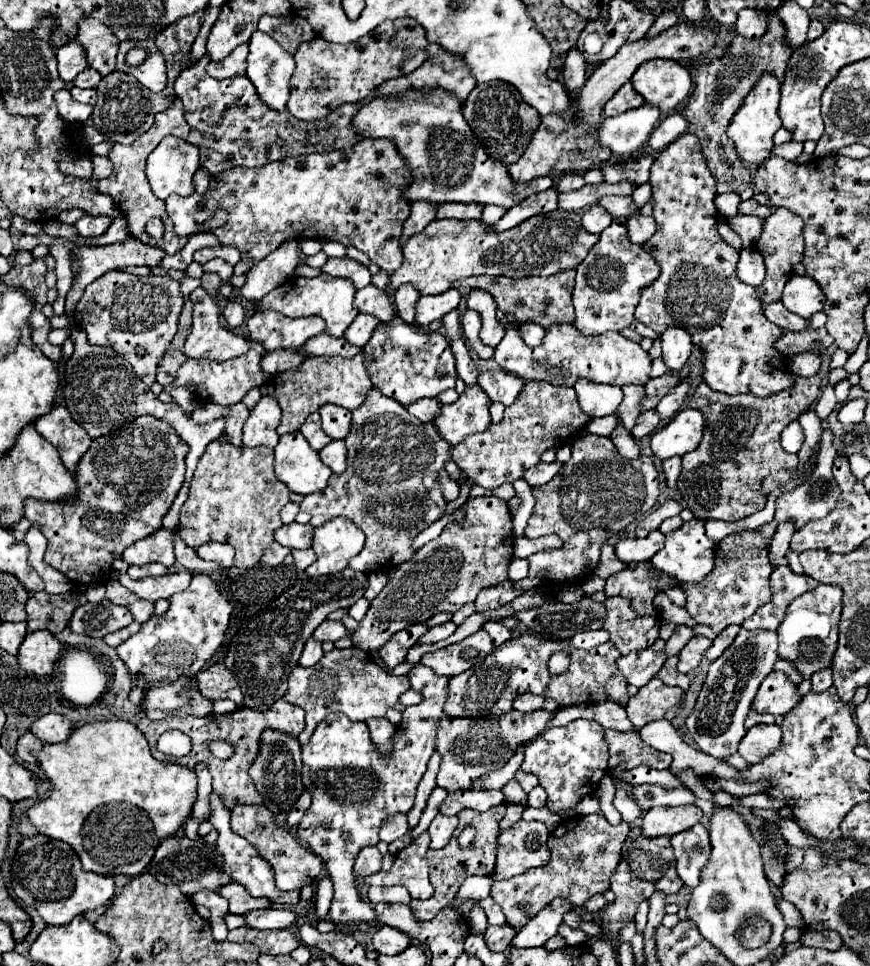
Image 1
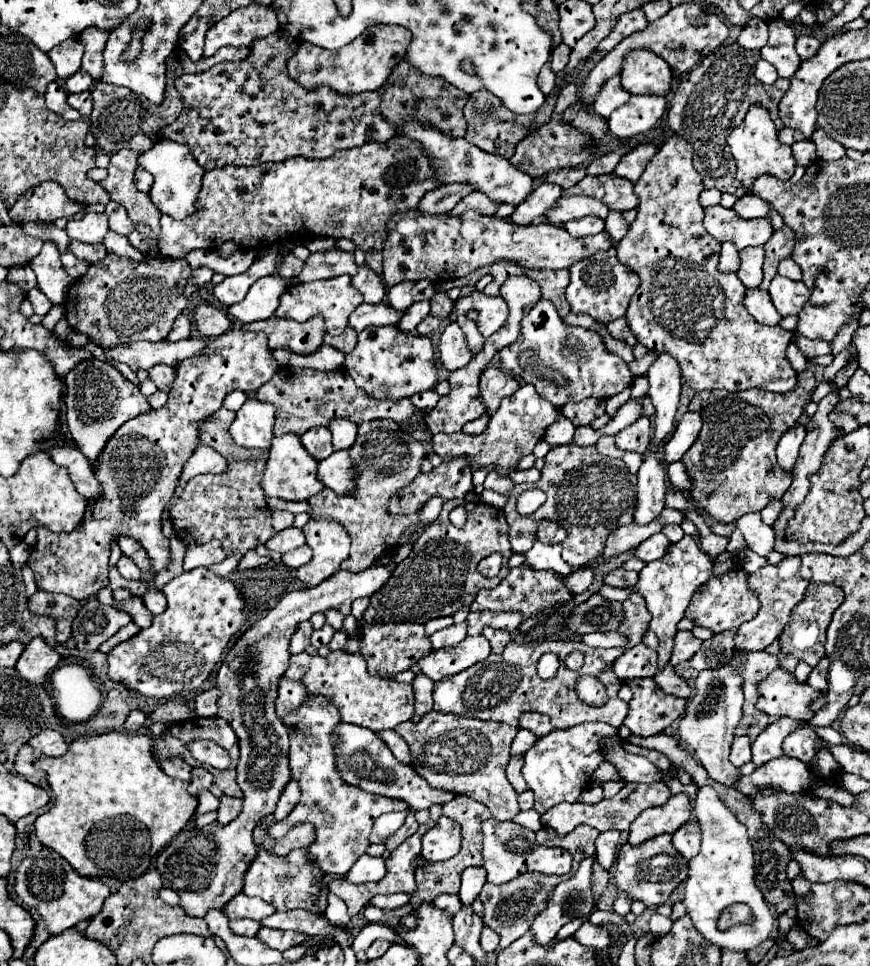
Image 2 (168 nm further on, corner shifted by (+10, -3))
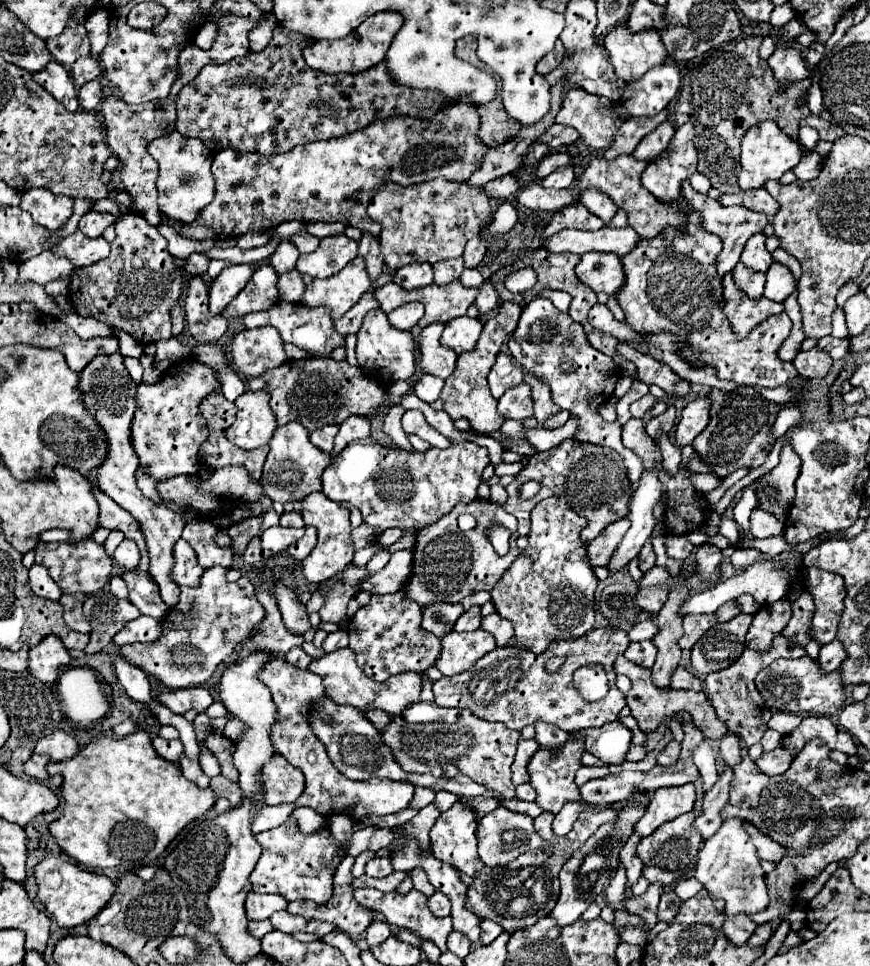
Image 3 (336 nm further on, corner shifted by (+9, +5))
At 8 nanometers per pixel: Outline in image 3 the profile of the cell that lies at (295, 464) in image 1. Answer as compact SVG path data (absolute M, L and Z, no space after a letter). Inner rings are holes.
M287 423L283 427L275 429L275 435L271 439L271 451L267 455L267 461L263 465L263 477L261 485L265 487L265 493L279 503L287 501L301 501L313 491L321 491L321 473L331 463L331 455L323 453L309 441L309 433L301 423Z

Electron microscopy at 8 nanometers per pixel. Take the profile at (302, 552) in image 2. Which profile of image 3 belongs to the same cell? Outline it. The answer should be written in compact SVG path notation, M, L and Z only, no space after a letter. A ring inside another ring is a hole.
M307 527L305 535L297 543L293 543L287 551L295 559L305 559L313 551L315 543L317 543L317 531L315 531L315 527Z

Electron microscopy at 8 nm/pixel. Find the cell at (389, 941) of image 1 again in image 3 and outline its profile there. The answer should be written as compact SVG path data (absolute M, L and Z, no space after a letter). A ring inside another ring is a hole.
M373 921L367 927L367 945L375 947L375 945L383 943L389 935L391 935L391 927L385 921Z

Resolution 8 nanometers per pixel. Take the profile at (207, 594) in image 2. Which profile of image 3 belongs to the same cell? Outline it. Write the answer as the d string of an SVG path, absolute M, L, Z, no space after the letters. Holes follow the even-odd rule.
M209 567L203 571L199 587L179 585L179 589L179 603L163 617L163 635L155 643L133 643L119 649L125 661L145 669L173 691L203 685L215 667L231 657L235 645L247 639L265 617L265 609L257 601L249 579L241 577L231 583L225 567Z

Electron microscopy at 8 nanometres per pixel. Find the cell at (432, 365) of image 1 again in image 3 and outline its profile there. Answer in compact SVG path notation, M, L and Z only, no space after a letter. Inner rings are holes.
M379 309L369 311L357 333L357 365L371 381L385 387L399 379L409 381L415 375L415 341L411 331L391 327L387 315Z

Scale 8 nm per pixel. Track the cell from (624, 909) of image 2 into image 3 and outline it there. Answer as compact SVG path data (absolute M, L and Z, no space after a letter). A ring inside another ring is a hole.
M633 833L633 835L627 839L627 843L623 845L621 853L619 853L619 859L623 861L623 865L625 865L625 869L627 869L627 887L629 887L629 889L639 881L639 877L641 877L641 867L643 867L641 859L639 859L637 853L635 853L637 843L639 843L639 837Z

